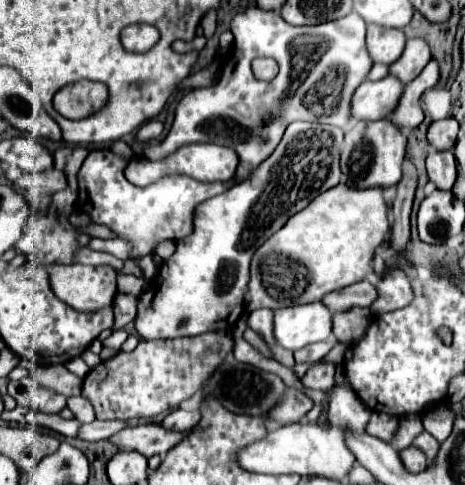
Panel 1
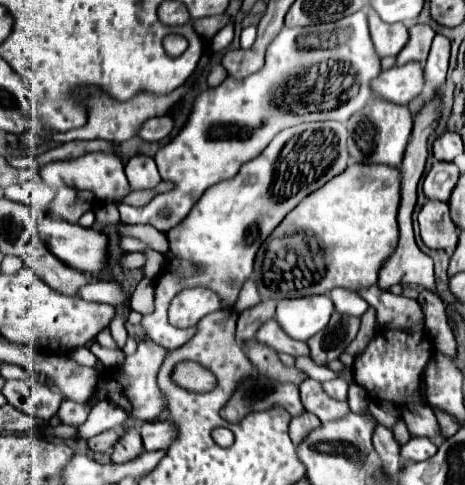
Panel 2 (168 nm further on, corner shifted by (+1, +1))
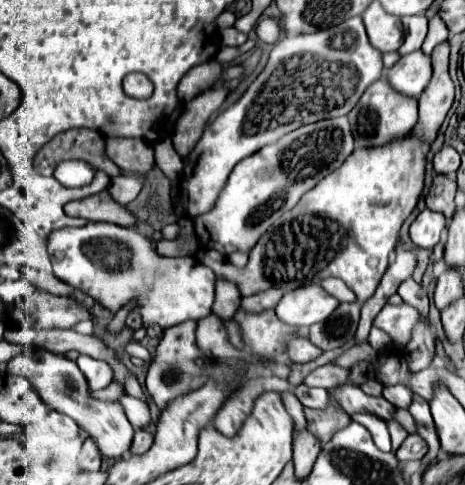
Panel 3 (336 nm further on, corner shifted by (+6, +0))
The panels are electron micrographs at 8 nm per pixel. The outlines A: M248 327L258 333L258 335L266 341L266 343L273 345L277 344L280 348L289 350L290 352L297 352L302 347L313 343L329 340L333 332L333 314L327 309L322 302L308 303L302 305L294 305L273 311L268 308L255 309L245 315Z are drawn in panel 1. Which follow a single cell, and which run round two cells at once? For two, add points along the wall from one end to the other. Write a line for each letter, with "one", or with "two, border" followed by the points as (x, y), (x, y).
A: two, border (273, 311), (272, 333), (275, 343)

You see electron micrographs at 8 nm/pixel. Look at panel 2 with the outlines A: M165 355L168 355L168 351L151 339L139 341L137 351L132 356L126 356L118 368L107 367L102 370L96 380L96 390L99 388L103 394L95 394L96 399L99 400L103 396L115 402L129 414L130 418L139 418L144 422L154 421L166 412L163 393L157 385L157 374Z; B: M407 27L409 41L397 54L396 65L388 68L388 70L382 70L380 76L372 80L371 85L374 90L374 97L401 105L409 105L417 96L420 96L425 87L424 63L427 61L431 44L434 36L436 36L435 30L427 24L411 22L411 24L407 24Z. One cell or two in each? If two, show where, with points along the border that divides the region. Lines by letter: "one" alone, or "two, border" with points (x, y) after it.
A: one
B: two, border (396, 65), (402, 65), (411, 60), (416, 60), (423, 65)

